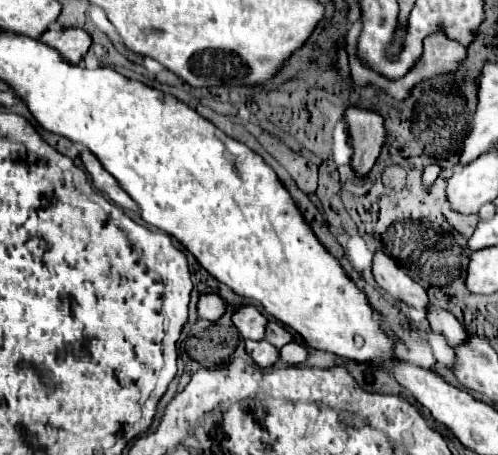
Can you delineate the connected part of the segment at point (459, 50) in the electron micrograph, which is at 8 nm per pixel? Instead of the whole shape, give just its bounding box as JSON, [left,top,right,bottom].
[419,33,465,79]

